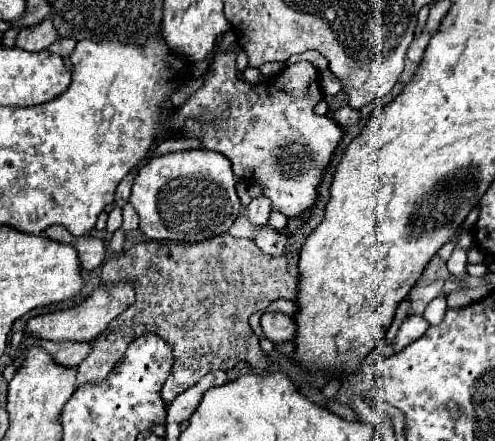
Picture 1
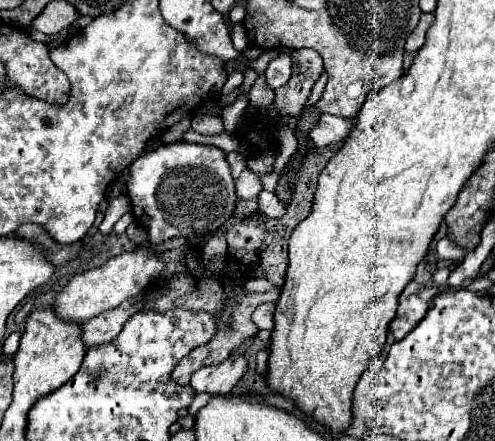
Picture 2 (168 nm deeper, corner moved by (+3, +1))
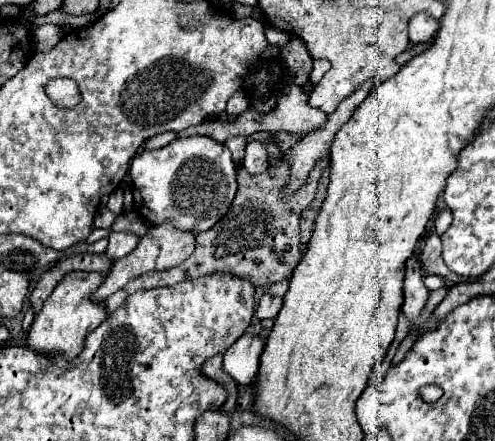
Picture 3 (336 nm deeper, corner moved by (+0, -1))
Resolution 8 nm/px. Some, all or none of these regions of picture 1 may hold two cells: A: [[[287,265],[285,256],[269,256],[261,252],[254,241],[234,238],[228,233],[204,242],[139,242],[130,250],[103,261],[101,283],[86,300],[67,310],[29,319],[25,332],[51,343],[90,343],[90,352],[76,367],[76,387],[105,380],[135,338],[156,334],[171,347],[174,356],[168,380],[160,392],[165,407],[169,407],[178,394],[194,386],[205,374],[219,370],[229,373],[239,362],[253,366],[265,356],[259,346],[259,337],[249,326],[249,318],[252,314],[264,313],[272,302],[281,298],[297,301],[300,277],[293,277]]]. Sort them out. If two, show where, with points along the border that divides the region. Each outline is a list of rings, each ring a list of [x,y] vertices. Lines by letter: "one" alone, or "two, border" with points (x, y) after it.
A: two, border (100, 285), (109, 288), (118, 282), (127, 282), (133, 289), (135, 298), (89, 342)

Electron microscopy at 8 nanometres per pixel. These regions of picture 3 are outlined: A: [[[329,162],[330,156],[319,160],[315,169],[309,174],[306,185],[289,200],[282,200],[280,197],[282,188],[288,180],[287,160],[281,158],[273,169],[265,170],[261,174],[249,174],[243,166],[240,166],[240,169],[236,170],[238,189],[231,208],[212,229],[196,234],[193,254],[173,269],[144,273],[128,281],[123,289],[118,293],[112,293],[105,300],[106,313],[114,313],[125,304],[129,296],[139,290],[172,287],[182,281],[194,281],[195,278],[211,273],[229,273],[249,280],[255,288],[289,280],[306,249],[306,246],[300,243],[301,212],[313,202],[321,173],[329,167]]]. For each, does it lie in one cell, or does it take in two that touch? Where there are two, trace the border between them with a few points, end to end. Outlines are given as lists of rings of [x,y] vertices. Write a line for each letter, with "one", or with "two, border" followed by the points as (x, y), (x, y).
A: one

